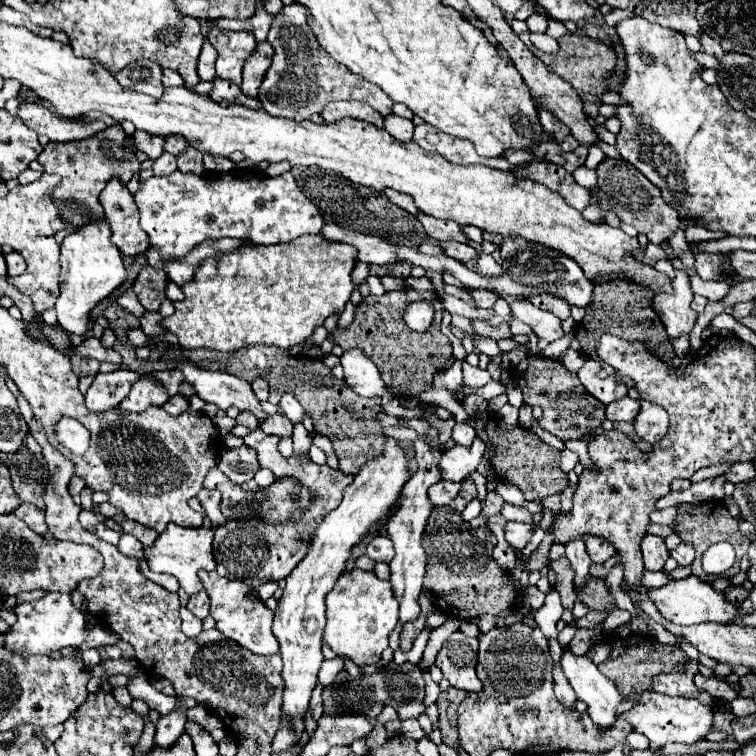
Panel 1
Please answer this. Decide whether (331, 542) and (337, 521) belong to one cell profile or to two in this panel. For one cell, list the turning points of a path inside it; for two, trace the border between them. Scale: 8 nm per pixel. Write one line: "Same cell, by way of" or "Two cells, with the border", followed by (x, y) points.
Same cell, by way of (335, 532)

